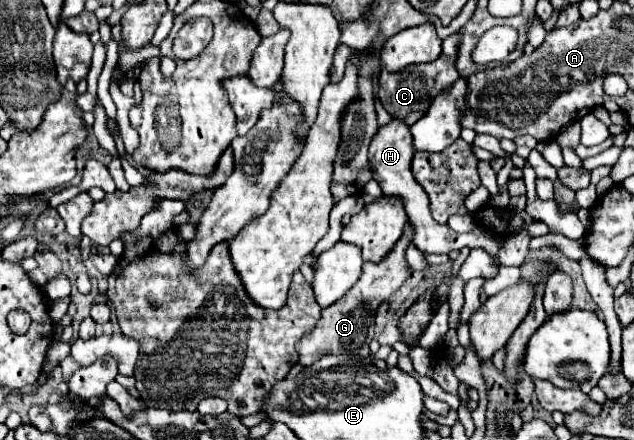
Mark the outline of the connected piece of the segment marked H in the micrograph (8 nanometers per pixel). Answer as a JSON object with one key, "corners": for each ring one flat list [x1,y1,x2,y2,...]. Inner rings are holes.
{"corners":[[391,119,387,125,379,127,377,135,373,137,371,145,369,145,369,167,373,171,373,179,381,185,385,195,397,195,403,199,405,203,405,211,407,217,411,221,411,225,415,227,415,235,413,235,413,243,415,247,423,253,423,255,431,255,431,253,451,253,451,251,459,251,463,247,481,247,485,249,489,255,495,255,501,247,501,239,485,229,485,227,477,227,469,233,457,235,453,229,449,229,447,225,439,225,429,211,429,199,427,193,419,187,419,183,415,181,415,177,411,175,411,159,413,159,413,137,409,131,407,123,401,123,401,119]]}

